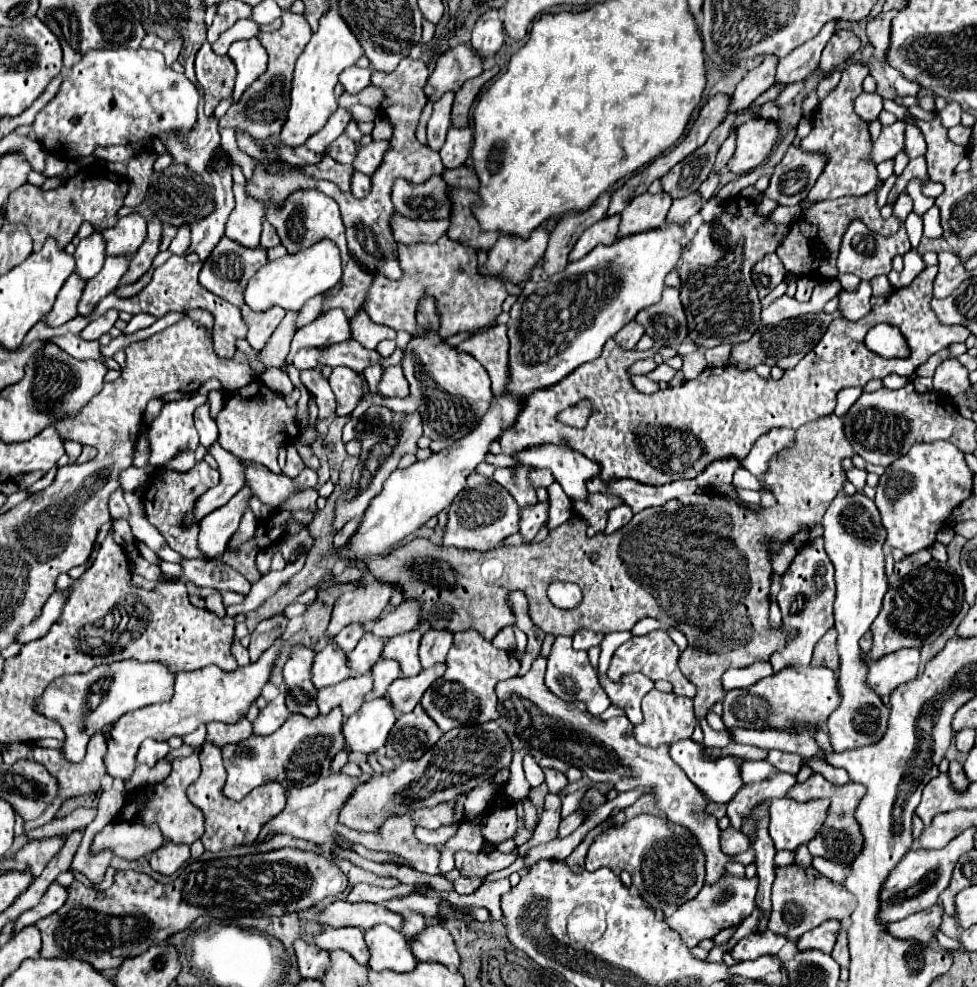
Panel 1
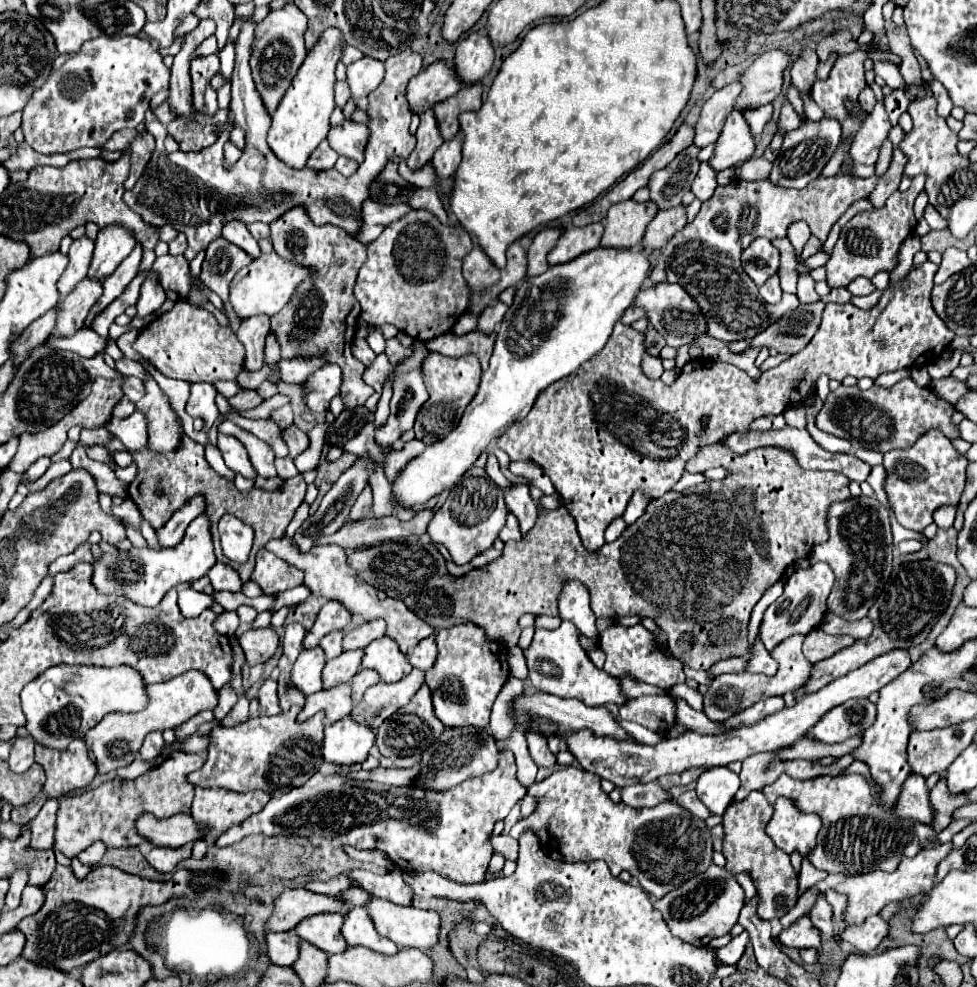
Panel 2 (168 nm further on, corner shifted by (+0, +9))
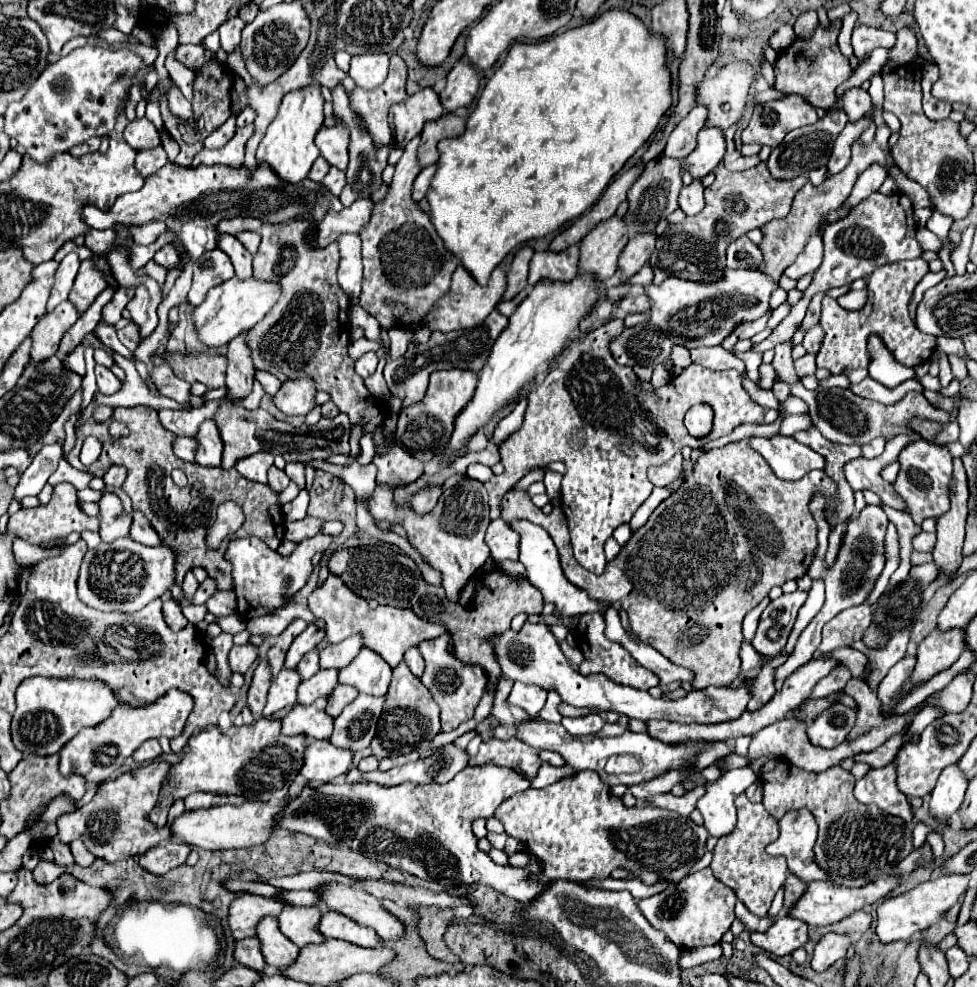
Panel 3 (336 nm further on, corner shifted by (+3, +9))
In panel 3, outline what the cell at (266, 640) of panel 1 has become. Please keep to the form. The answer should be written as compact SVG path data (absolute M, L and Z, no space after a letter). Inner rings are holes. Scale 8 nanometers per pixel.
M238 645L238 647L232 647L230 649L230 655L228 655L228 665L232 669L232 673L244 673L254 661L256 661L258 653L256 653L256 647L252 645Z

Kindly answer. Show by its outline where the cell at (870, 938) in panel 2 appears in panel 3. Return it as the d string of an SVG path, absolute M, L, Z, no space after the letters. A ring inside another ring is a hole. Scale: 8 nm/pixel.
M828 933L824 935L812 955L810 967L814 971L826 971L828 967L832 967L836 961L844 959L846 949L850 947L850 937L848 935L836 935L836 933Z

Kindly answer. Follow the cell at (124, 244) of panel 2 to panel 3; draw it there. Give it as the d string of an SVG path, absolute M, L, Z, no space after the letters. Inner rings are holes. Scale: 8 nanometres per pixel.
M82 261L68 299L76 307L78 315L82 315L104 289L106 289L104 275L98 269L94 269L92 261Z

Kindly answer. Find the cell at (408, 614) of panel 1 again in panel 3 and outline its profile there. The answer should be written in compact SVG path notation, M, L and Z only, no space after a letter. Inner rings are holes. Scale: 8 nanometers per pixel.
M348 637L338 645L328 645L324 651L320 651L320 669L344 669L356 657L360 647L358 637Z

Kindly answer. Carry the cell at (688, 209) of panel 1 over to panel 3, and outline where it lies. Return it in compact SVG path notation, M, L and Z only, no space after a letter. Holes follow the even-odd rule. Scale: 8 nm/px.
M644 233L636 235L628 241L624 251L618 257L618 271L620 271L620 281L624 283L630 279L634 273L638 273L650 259L652 251L656 245L656 235L654 233Z

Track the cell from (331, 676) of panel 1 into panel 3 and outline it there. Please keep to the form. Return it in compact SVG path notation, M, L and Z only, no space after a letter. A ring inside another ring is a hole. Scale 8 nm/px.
M282 669L282 673L278 673L278 677L270 685L268 701L266 701L264 709L262 709L262 717L270 717L278 709L282 709L286 705L294 705L296 703L298 685L300 685L298 673L294 669L290 669L290 671Z

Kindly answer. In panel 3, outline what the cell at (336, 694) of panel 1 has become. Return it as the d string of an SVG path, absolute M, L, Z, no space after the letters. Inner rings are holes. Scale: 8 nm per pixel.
M318 699L312 705L296 705L282 719L282 735L302 735L306 739L328 739L332 733L332 717L324 713L326 699Z

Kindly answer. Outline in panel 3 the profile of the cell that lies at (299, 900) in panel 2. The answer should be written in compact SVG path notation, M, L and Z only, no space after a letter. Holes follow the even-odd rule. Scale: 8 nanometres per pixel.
M248 893L236 897L228 909L228 925L230 925L232 937L236 941L254 937L254 925L258 925L258 921L266 917L266 913L272 913L274 917L278 917L282 907L284 907L282 901L272 897L258 897Z

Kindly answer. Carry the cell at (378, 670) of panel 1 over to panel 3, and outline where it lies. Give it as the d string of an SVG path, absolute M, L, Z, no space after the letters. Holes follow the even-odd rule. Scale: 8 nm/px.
M336 685L334 691L328 695L328 705L326 705L326 715L338 717L342 709L358 695L356 689L350 689L348 685Z

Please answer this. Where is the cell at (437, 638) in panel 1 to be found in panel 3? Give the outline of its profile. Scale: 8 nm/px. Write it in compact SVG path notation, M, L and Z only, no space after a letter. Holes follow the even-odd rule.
M412 647L412 649L408 649L408 651L404 653L404 661L406 661L408 669L412 671L412 675L422 677L422 673L424 673L424 661L422 661L422 655L418 653L416 647Z

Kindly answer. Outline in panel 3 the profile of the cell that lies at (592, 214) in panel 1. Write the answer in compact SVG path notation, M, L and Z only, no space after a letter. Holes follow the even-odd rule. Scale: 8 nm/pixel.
M524 247L514 255L512 265L508 269L508 275L506 275L506 291L502 295L502 301L514 299L522 289L528 287L526 285L526 273L528 273L528 263L530 263L532 255L534 255L534 251L530 247Z

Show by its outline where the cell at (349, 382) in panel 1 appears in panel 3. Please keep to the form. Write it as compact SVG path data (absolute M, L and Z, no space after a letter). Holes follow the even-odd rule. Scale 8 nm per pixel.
M298 379L282 383L280 391L272 397L272 403L284 415L306 415L314 407L314 381Z

